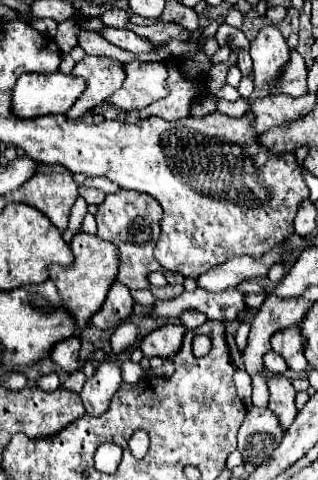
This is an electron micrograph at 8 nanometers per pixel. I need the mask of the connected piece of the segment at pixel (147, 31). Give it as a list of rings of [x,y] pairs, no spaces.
[[[129,22],[127,28],[131,32],[135,32],[137,36],[149,40],[155,46],[159,46],[163,42],[169,42],[171,38],[187,40],[191,36],[191,32],[187,32],[187,30],[179,30],[179,24],[175,24],[175,22],[155,22],[151,26],[135,26],[135,24]]]

